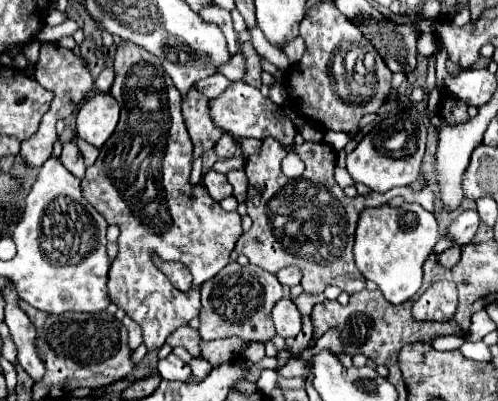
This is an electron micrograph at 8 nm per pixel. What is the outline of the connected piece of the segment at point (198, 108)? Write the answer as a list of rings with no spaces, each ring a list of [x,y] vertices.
[[[194,88],[190,90],[188,98],[182,98],[182,112],[190,138],[194,142],[194,162],[198,156],[202,156],[206,150],[214,146],[214,142],[222,136],[222,130],[214,126],[208,114],[208,100],[202,98],[202,94]]]

